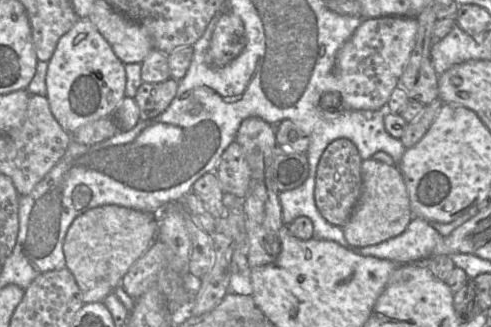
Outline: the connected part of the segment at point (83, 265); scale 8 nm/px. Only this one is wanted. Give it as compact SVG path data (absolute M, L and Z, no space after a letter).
M118 205L89 209L70 224L63 242L66 268L74 276L85 303L102 302L156 238L158 213Z

